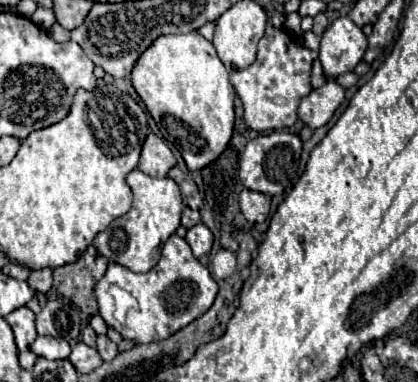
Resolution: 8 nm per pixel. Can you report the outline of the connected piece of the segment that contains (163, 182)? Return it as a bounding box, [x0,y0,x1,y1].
[94,169,182,273]

